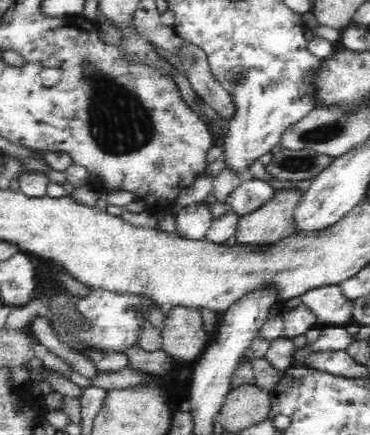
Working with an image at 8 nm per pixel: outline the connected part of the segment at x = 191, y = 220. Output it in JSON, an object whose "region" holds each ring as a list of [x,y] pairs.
{"region":[[[203,202],[178,210],[174,218],[177,225],[175,234],[190,241],[205,240],[213,219],[209,205]]]}

